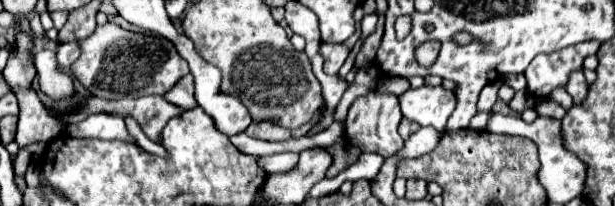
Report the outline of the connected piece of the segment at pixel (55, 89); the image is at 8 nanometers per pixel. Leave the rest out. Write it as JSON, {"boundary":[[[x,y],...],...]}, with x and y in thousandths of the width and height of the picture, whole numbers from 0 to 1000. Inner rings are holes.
{"boundary":[[[70,238],[57,267],[57,335],[63,364],[67,442],[76,471],[83,471],[89,500],[102,500],[102,490],[115,481],[115,461],[122,451],[119,383],[115,383],[115,364],[109,364],[96,335],[89,257],[83,238]]]}

